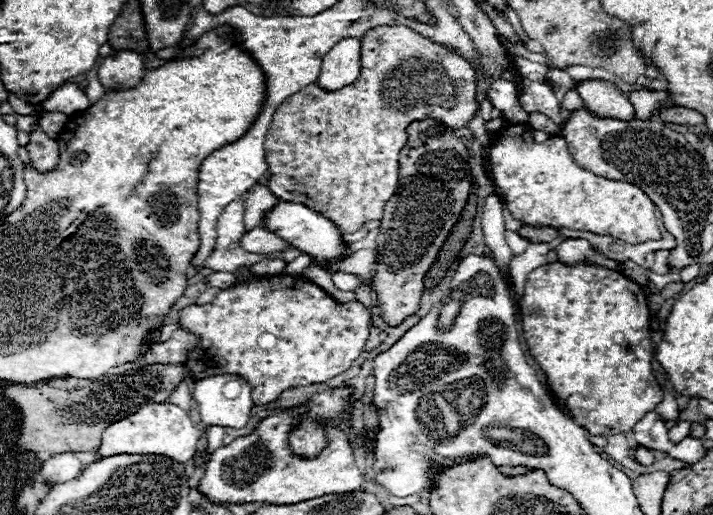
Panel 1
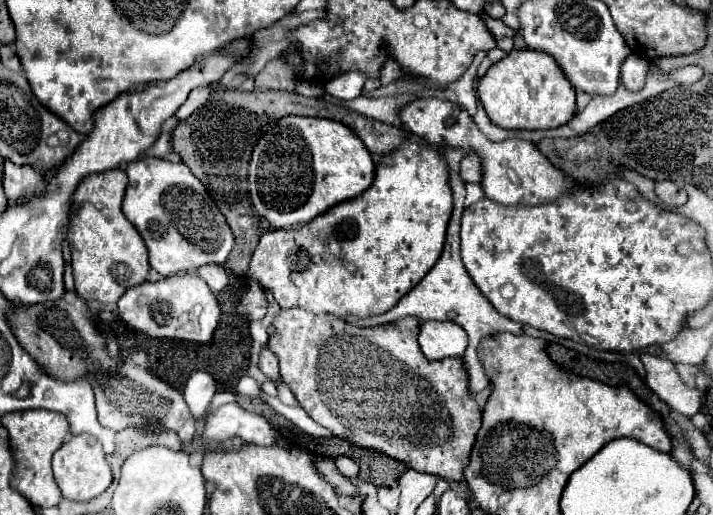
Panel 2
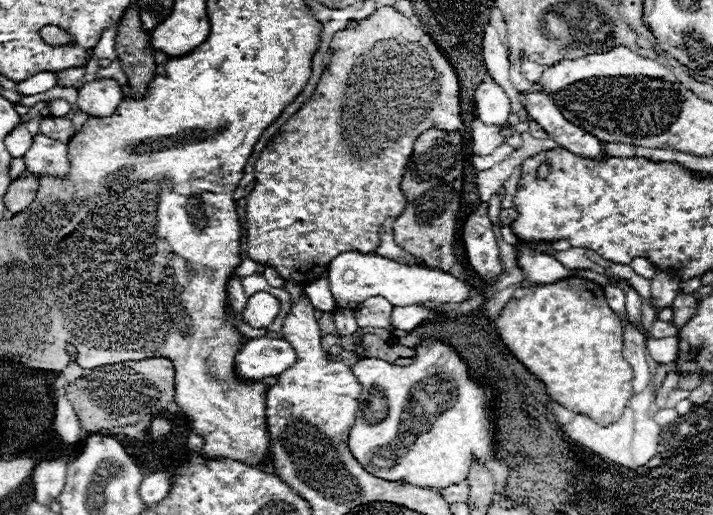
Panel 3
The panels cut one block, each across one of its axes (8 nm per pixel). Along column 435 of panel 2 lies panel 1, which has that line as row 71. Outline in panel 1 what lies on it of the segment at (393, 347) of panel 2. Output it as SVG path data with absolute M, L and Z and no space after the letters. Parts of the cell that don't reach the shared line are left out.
M406 26L370 28L362 38L362 74L350 86L326 92L314 82L276 110L266 136L270 192L278 202L304 204L326 214L342 234L356 232L368 220L382 220L384 206L396 192L398 156L410 122L434 118L450 128L460 128L474 118L476 108L476 74L468 60Z

